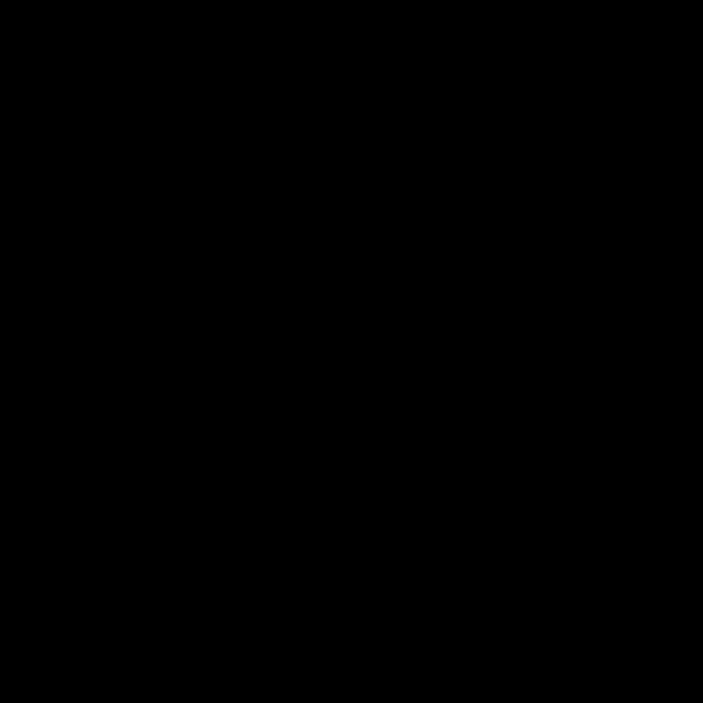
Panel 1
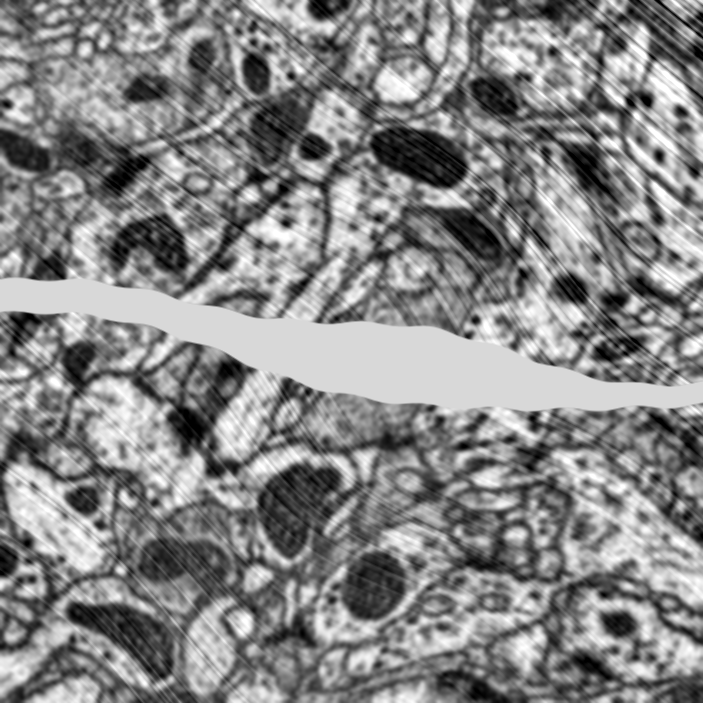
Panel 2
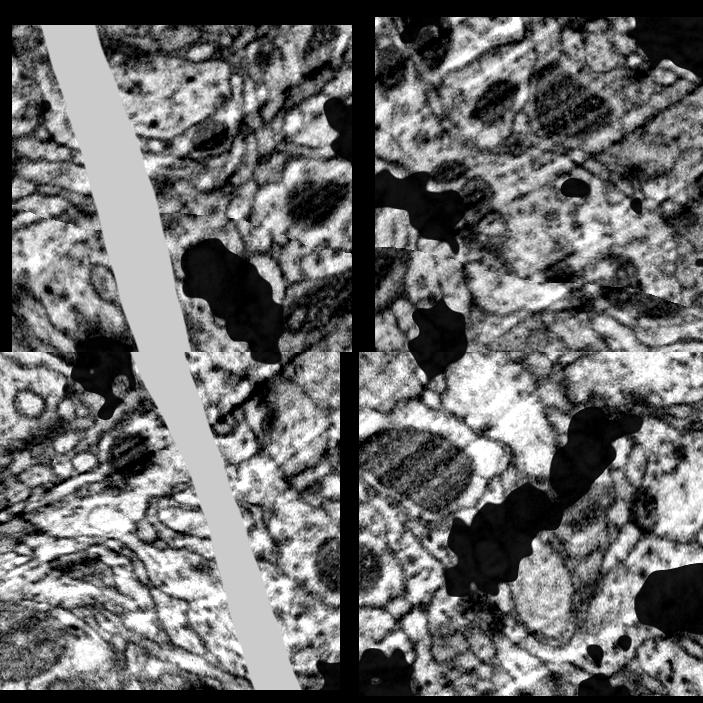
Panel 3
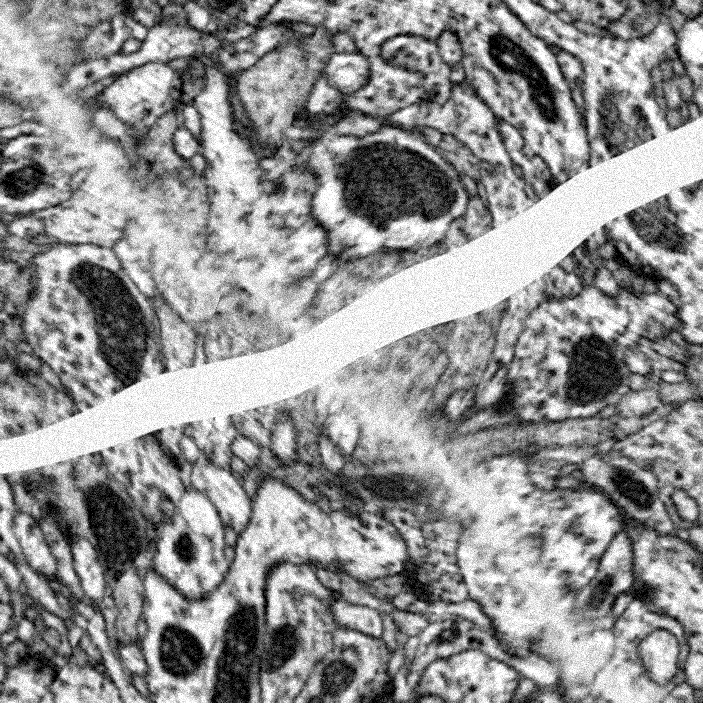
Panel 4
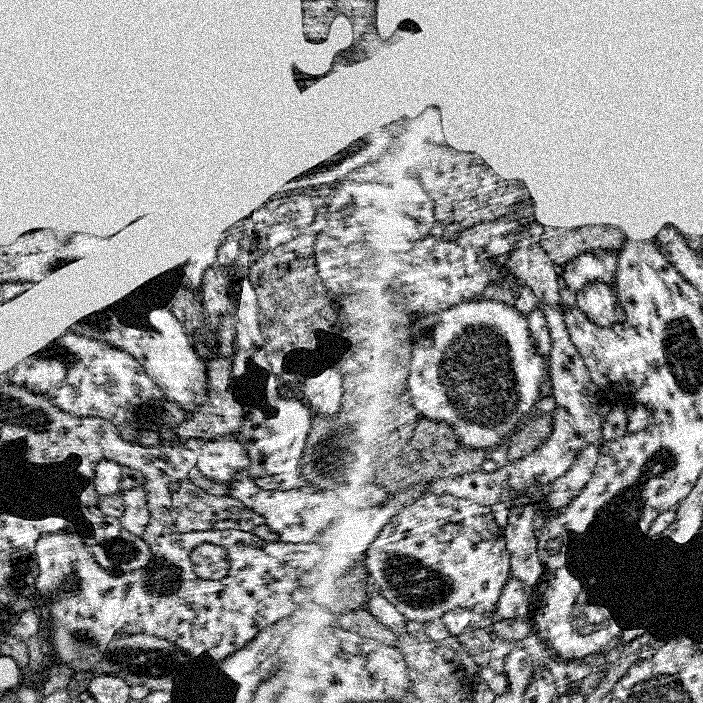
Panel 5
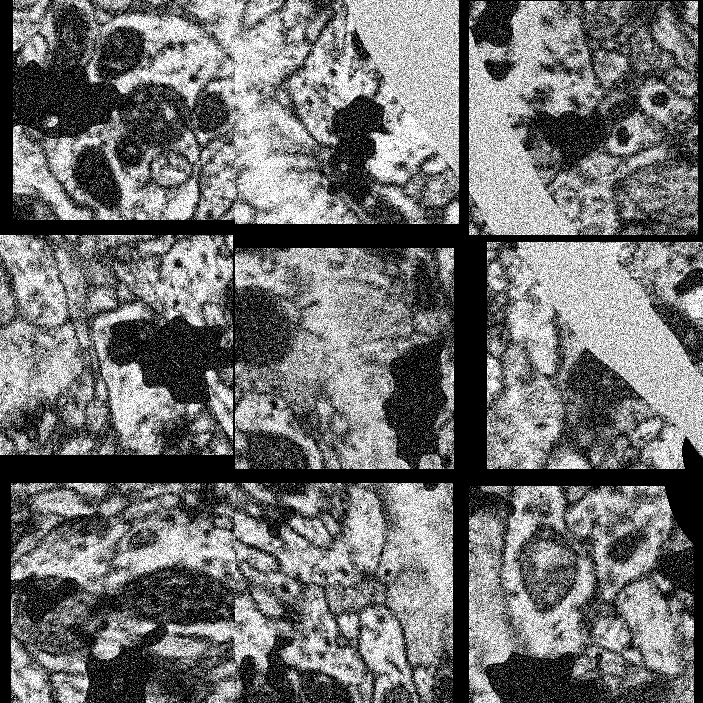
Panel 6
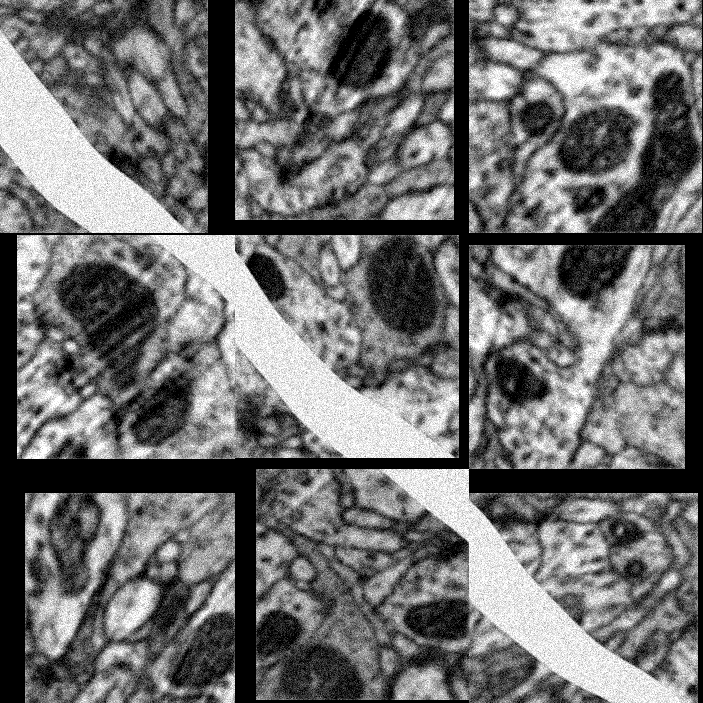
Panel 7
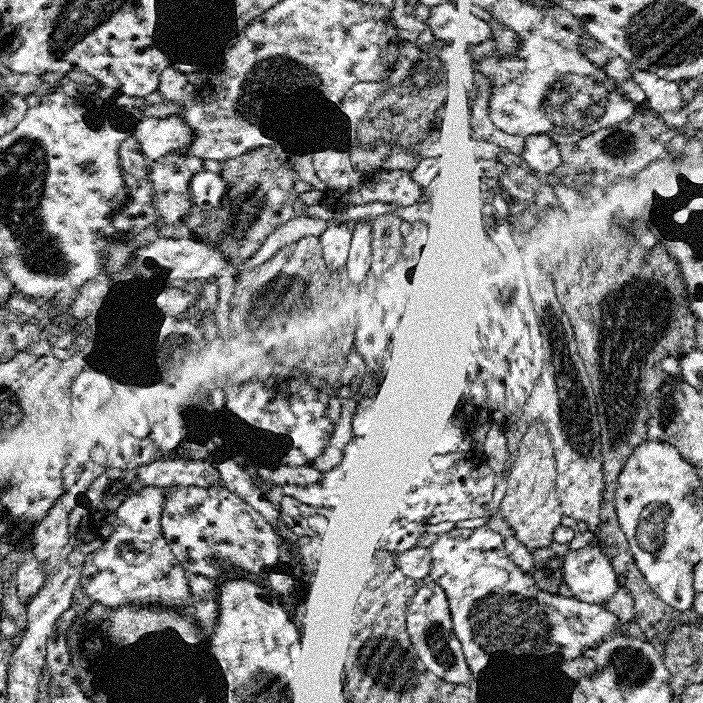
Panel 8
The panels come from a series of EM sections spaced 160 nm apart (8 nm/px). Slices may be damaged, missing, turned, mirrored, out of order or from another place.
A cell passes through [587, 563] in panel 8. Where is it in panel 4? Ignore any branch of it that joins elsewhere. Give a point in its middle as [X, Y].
[141, 96]

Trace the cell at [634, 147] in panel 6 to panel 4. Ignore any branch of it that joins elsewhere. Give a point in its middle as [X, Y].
[88, 570]

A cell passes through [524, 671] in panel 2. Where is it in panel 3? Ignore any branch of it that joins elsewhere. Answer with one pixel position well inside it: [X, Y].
[172, 620]

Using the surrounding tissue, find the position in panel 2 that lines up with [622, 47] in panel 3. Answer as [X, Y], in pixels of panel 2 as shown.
[133, 26]

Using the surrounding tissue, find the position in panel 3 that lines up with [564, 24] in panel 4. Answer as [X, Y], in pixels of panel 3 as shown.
[226, 685]

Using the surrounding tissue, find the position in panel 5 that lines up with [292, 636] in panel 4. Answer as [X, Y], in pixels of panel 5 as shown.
[77, 365]

